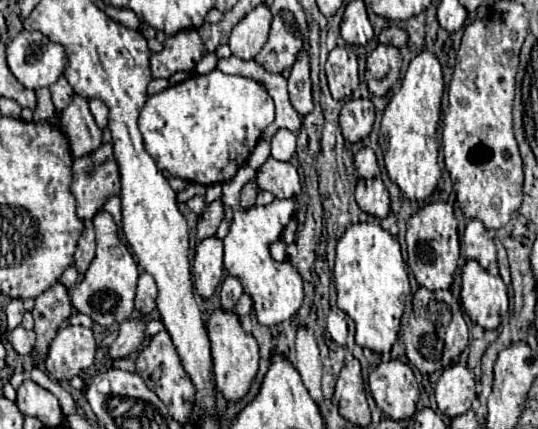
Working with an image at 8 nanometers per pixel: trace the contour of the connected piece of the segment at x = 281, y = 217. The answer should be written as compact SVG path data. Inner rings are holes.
M243 164L237 174L223 182L223 202L227 206L225 216L233 220L229 234L225 236L225 270L227 274L235 274L243 282L243 290L251 294L253 308L259 324L275 326L283 320L289 320L303 302L303 278L289 262L275 262L269 254L271 242L279 240L283 228L295 214L293 198L275 198L267 206L253 206L251 210L241 210L239 192L241 188L255 176L255 170Z

